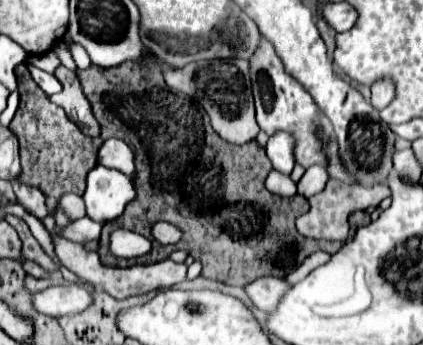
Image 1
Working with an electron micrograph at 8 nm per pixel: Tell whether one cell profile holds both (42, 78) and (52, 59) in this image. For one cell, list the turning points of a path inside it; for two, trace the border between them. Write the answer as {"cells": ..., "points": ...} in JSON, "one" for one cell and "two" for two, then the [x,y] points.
{"cells":"two","points":[[29,65],[37,67],[42,71],[47,71],[48,73],[55,74]]}

